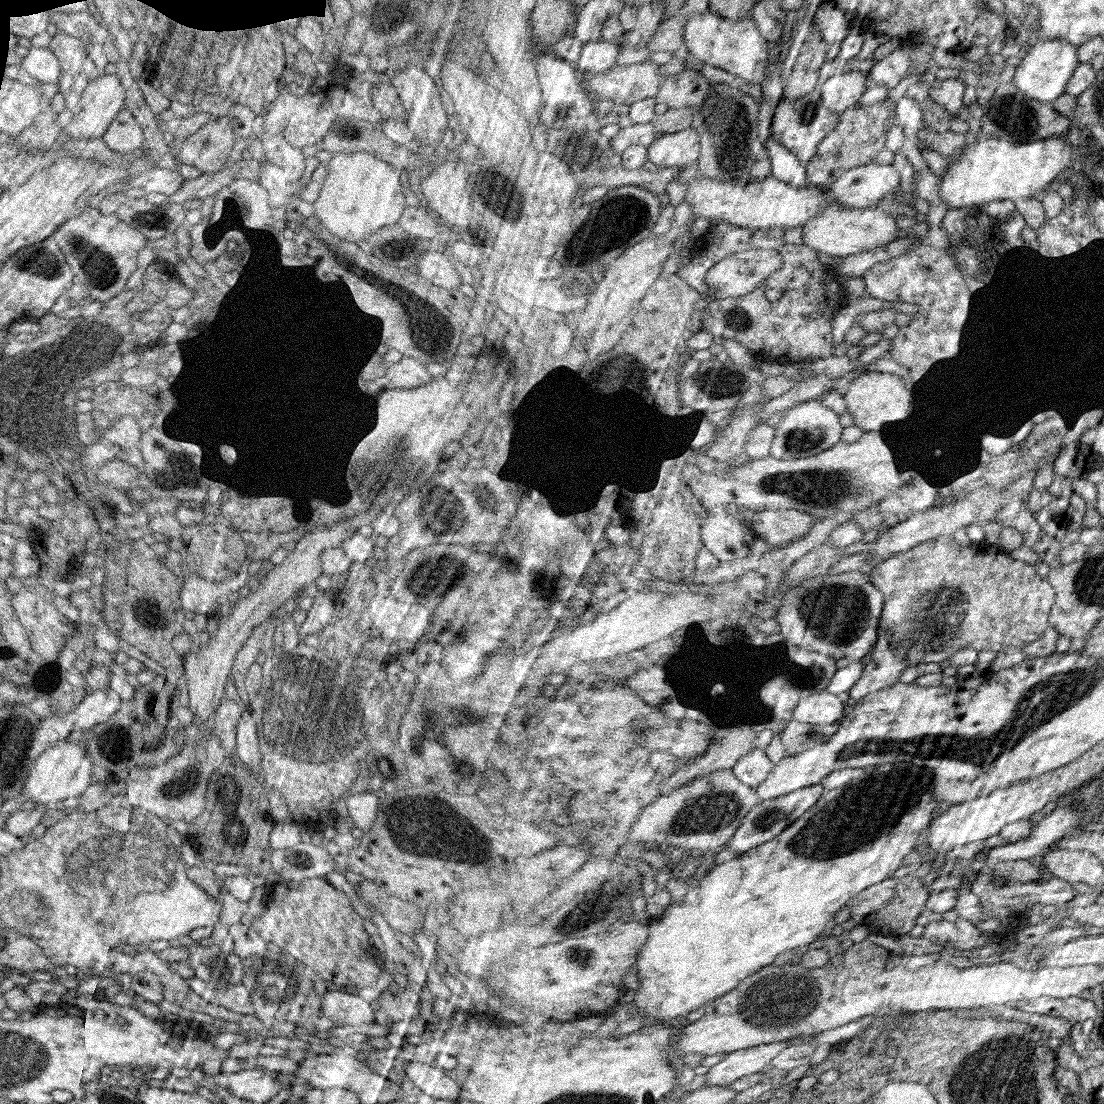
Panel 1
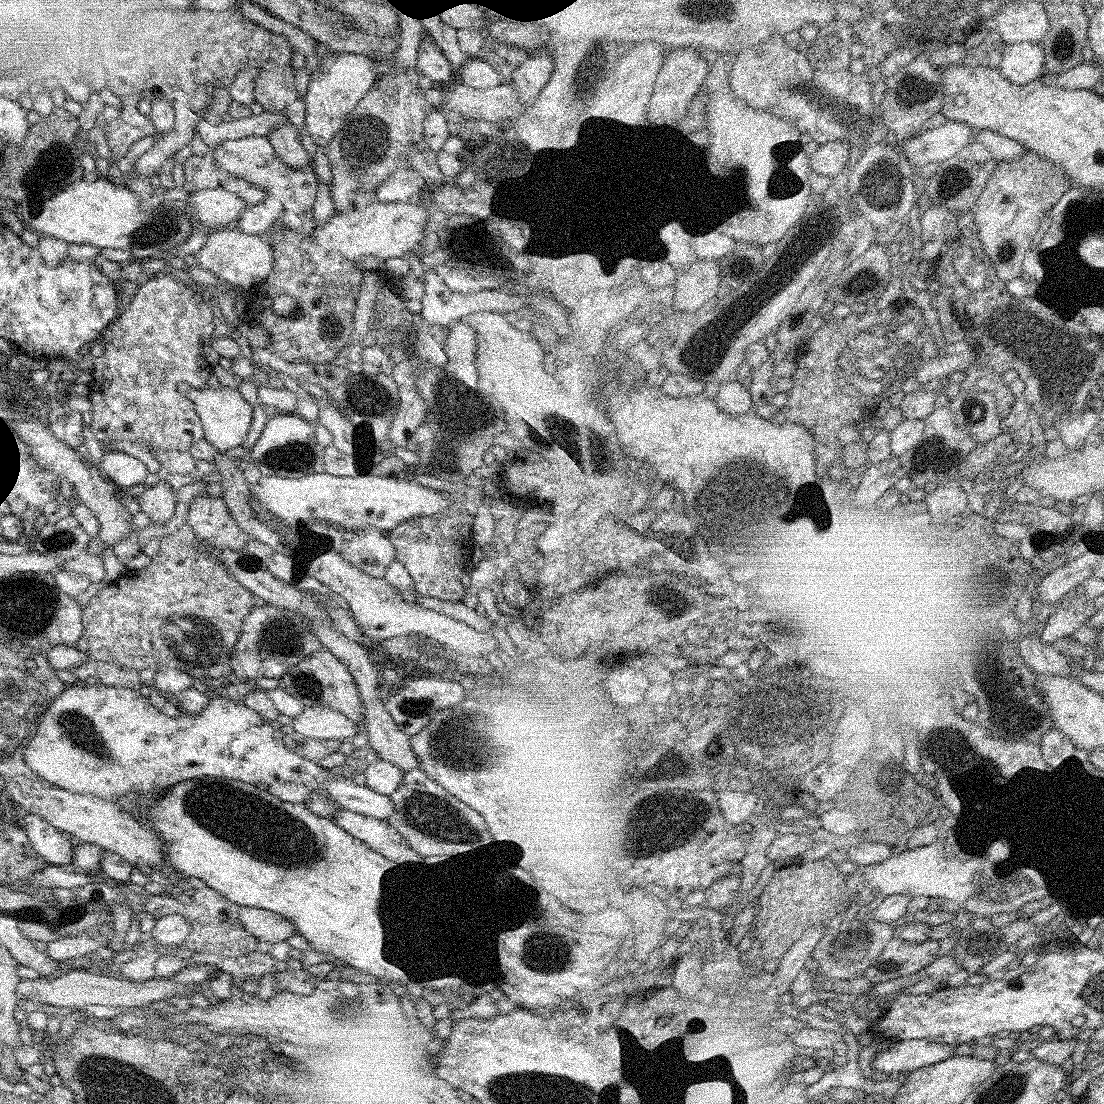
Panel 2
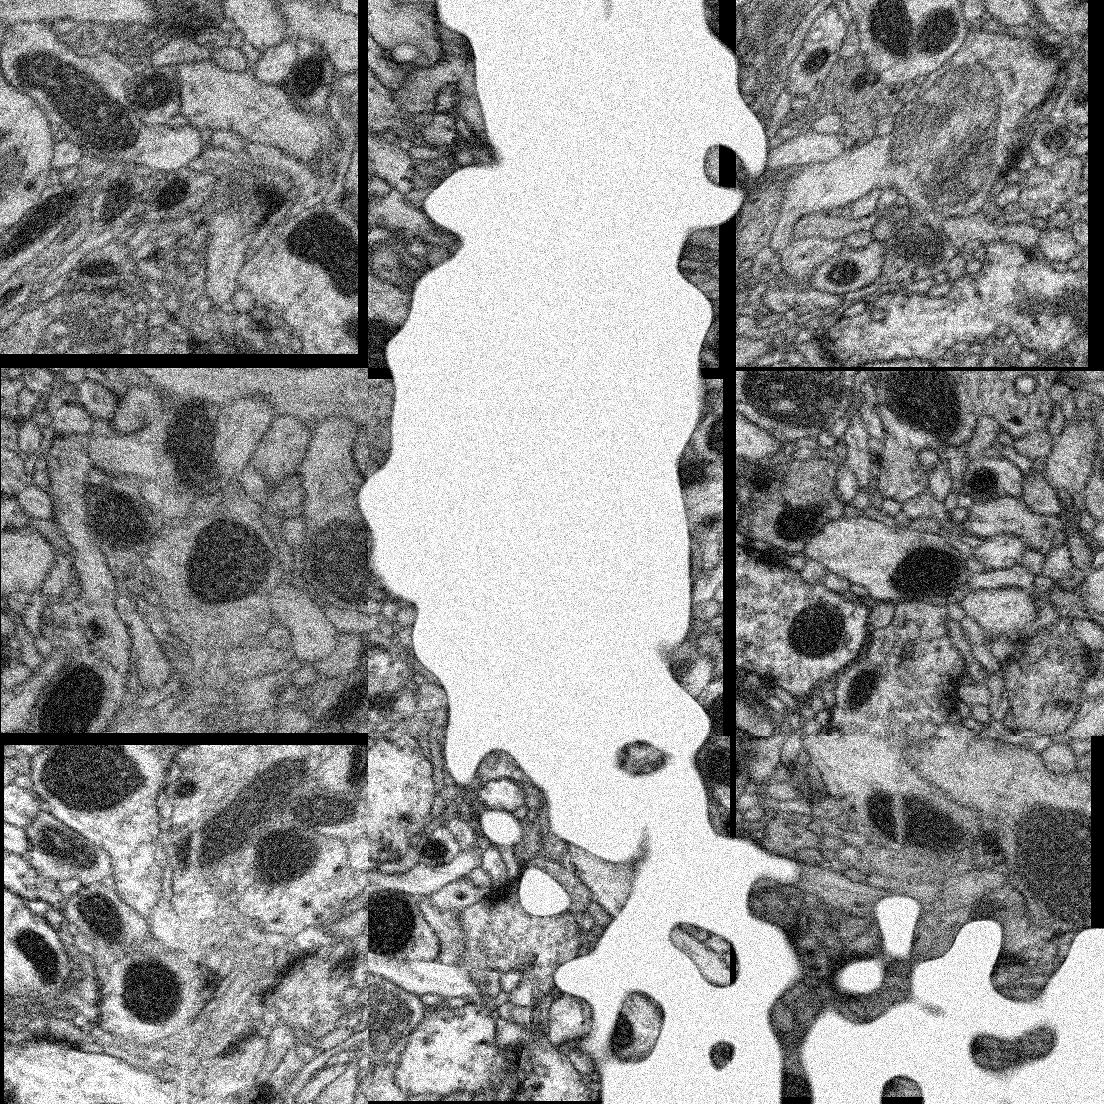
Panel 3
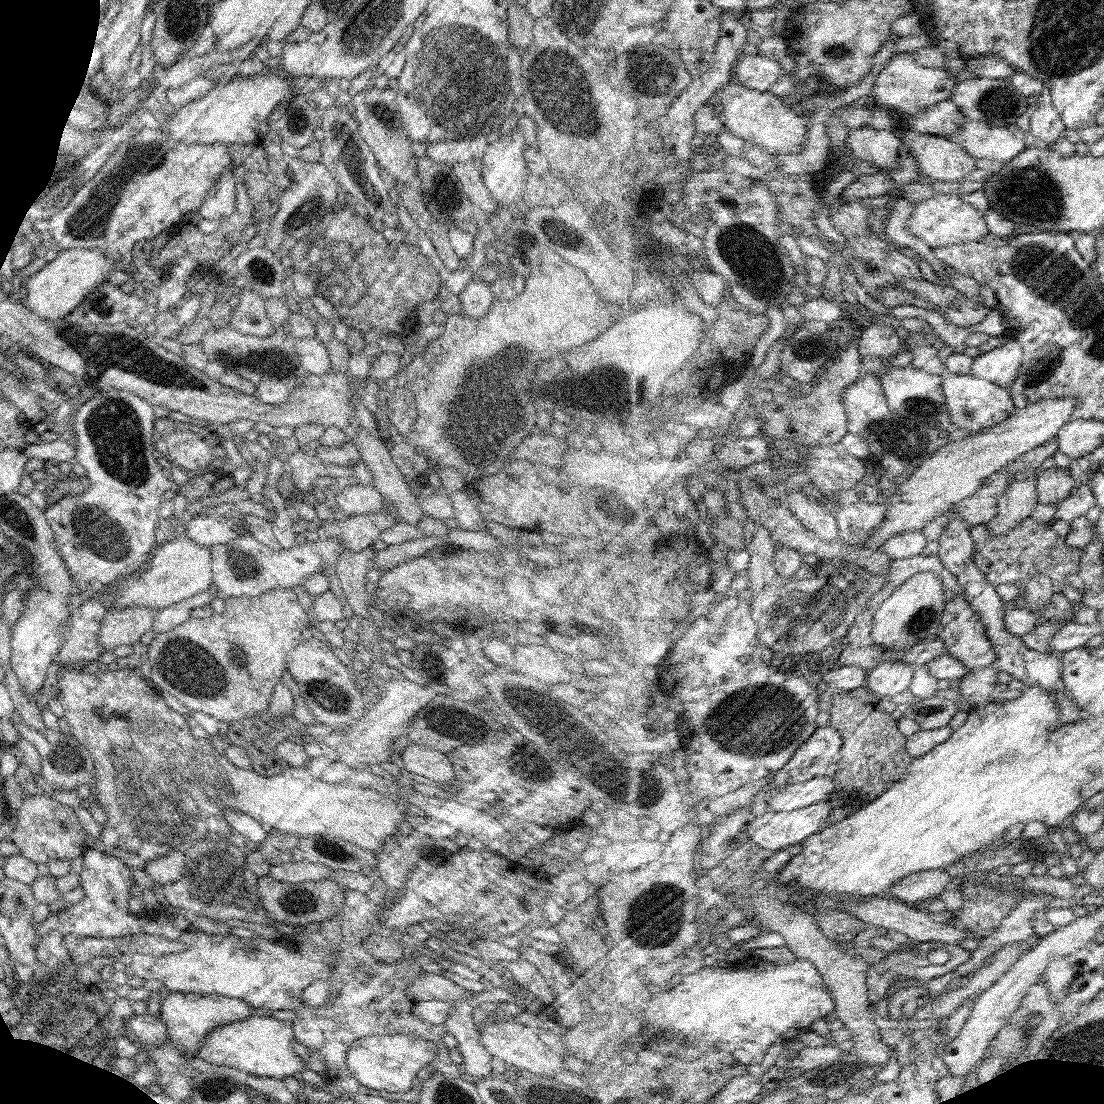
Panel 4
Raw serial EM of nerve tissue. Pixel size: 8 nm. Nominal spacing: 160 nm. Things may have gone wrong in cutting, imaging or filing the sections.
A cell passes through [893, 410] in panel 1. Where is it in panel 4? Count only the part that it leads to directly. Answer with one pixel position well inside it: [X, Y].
[1001, 366]

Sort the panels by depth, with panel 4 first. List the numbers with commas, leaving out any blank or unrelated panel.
4, 3, 2, 1

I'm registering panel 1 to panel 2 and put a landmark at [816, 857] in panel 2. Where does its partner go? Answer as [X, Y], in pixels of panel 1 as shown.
[296, 878]

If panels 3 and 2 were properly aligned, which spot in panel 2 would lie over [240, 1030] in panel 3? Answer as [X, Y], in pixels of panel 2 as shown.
[645, 990]

